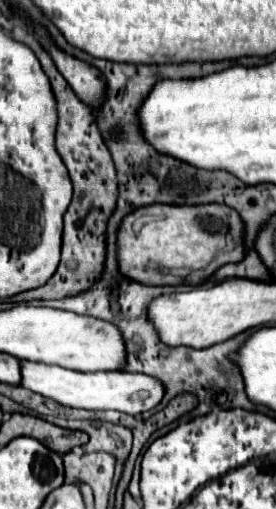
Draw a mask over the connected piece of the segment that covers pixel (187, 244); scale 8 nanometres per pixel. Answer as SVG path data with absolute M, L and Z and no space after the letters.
M224 204L144 206L128 214L118 232L120 272L142 284L180 284L188 280L188 284L198 286L224 264L244 260L246 248L242 238L242 218Z

